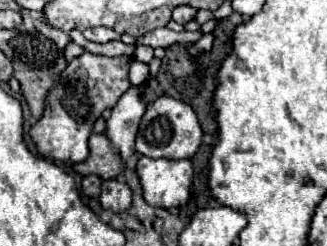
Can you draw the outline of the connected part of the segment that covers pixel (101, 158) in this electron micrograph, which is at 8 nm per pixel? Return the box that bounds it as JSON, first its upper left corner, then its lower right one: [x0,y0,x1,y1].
[72,134,124,180]

